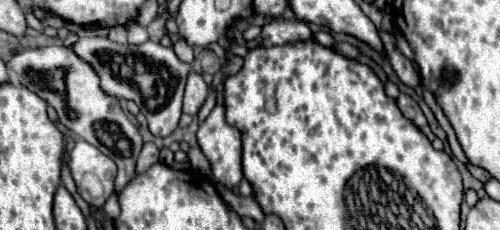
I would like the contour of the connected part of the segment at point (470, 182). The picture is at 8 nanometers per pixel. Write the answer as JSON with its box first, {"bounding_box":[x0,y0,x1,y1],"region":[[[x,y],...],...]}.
{"bounding_box":[453,157,483,193],"region":[[[453,157],[454,162],[456,163],[463,179],[463,187],[464,187],[464,193],[466,193],[467,189],[475,189],[477,193],[483,189],[483,183],[481,181],[477,181],[471,173],[466,169],[466,167],[458,161],[456,158]]]}

